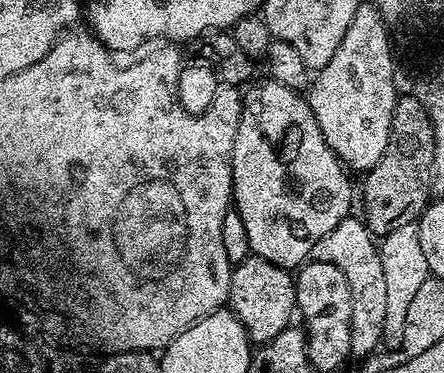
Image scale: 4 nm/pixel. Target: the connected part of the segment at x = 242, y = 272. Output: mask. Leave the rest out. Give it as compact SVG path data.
M247 256L232 269L226 304L248 331L249 340L263 346L293 323L294 313L297 311L293 273L261 256Z

